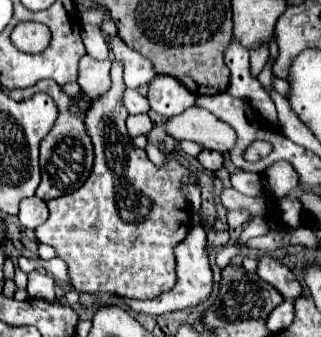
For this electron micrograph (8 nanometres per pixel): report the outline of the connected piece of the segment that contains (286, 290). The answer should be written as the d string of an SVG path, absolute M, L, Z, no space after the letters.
M259 254L257 258L257 276L275 286L285 300L295 300L303 292L295 274L285 264L267 254Z

